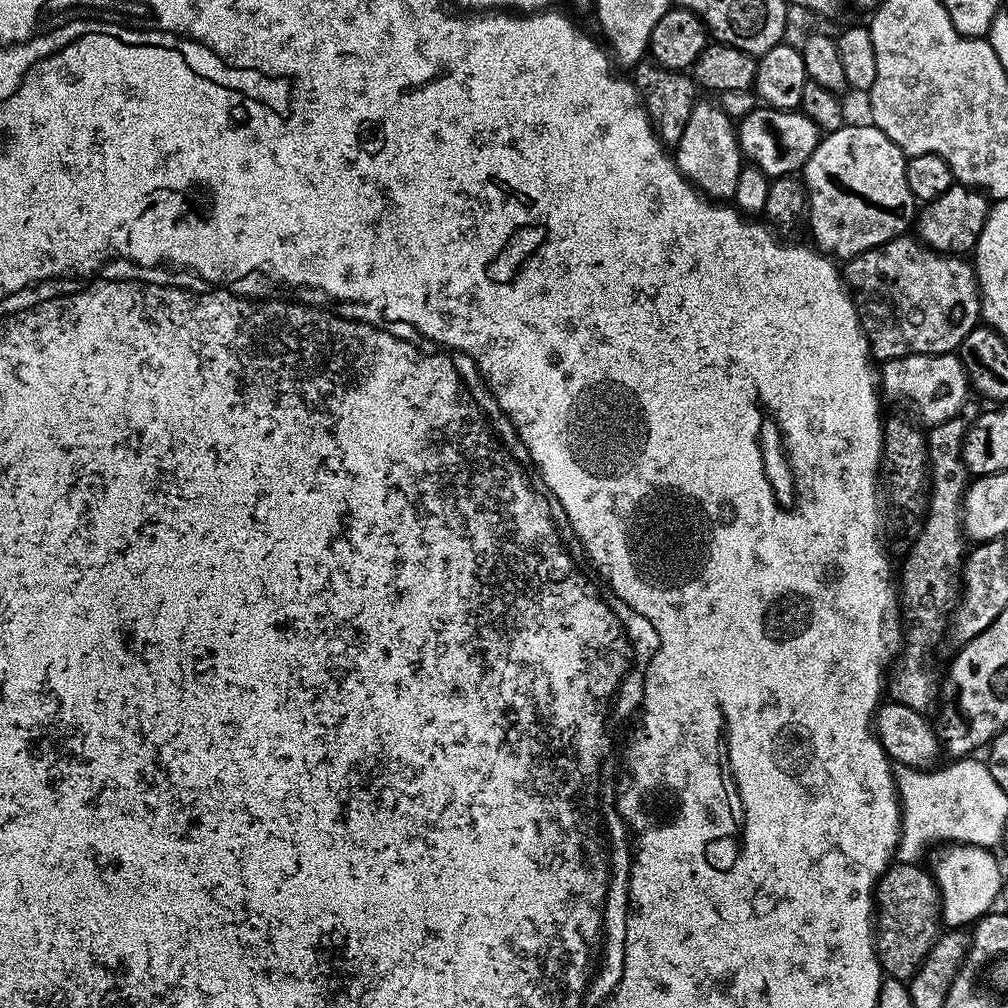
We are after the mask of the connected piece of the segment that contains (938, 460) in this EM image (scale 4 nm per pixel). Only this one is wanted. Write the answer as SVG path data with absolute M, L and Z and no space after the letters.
M961 414L950 418L941 424L933 424L927 429L928 438L928 502L924 513L922 530L911 541L912 549L904 560L904 569L898 572L898 607L902 613L902 620L906 627L902 632L902 651L895 657L890 671L886 676L886 696L888 700L897 700L902 706L910 706L910 710L922 713L933 707L938 696L938 676L932 669L932 651L936 648L940 636L945 635L950 623L950 617L956 611L956 602L962 591L962 569L966 555L966 537L962 523L962 509L964 494L968 490L970 477L966 466L962 462L962 446L968 433L969 417Z

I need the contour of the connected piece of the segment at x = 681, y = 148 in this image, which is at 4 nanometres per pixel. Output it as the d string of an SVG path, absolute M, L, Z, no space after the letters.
M708 98L697 99L694 110L690 110L686 130L674 145L674 159L681 174L699 192L717 202L728 202L733 199L742 167L736 124L715 102L704 99Z

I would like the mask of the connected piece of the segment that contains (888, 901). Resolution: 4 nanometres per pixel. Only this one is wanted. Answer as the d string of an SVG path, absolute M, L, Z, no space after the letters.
M893 862L888 865L880 881L876 883L874 893L874 908L878 913L878 931L876 937L876 957L880 963L880 971L887 979L909 981L912 975L922 966L922 958L926 958L936 939L942 931L942 917L940 914L940 887L936 885L931 871L919 863L901 864Z

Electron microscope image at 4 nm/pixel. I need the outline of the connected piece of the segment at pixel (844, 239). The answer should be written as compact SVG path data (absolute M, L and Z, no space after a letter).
M848 122L844 127L827 133L814 150L814 154L810 154L802 170L804 187L810 193L806 224L810 229L810 236L812 232L813 238L816 239L815 247L833 257L841 256L841 261L847 262L866 250L890 242L896 236L905 235L913 227L918 215L916 195L910 190L910 182L906 182L907 165L904 151L894 142L890 142L890 138L886 138L886 134L882 134L882 130L878 130L871 122Z

